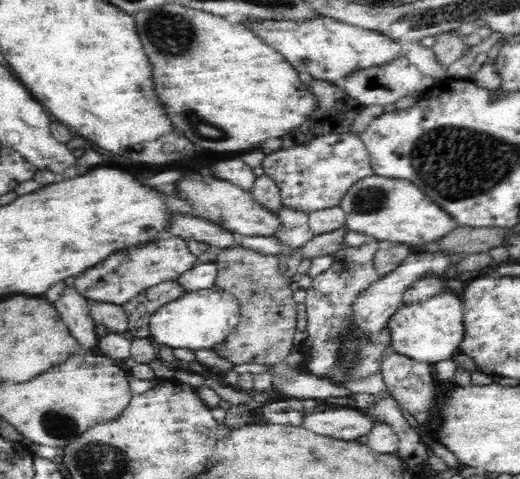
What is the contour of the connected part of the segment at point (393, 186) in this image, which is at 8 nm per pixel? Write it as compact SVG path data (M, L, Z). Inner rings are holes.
M374 173L353 182L343 194L339 205L346 214L345 226L348 230L362 232L376 241L390 240L414 246L427 246L437 238L442 238L454 227L458 227L457 223L452 222L430 198L426 198L413 182Z

